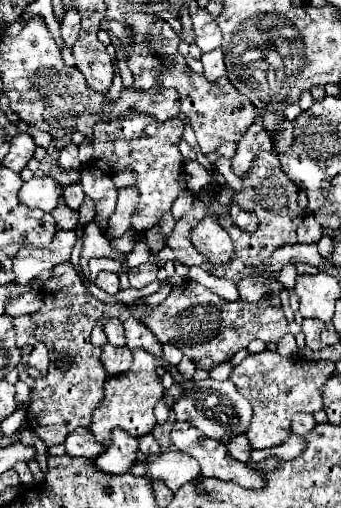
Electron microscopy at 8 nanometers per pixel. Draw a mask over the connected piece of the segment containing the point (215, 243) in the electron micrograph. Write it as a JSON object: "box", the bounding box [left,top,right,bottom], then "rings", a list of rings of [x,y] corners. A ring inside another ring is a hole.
{"box":[190,212,234,264],"rings":[[[206,212],[206,216],[190,230],[190,242],[212,264],[228,264],[234,258],[234,244],[228,232],[218,224],[214,212]]]}

